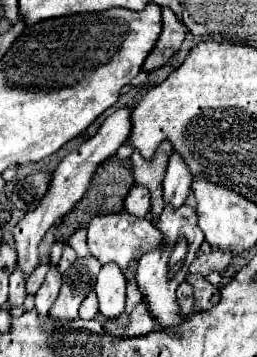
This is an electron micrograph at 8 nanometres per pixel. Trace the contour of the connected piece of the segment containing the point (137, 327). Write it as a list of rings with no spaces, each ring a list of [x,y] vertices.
[[[138,302],[134,306],[134,310],[130,312],[128,316],[128,322],[124,326],[118,324],[118,318],[116,320],[106,320],[104,318],[104,330],[106,332],[112,332],[114,336],[144,336],[144,334],[150,334],[154,330],[154,320],[150,318],[150,312],[146,308],[144,302]]]

